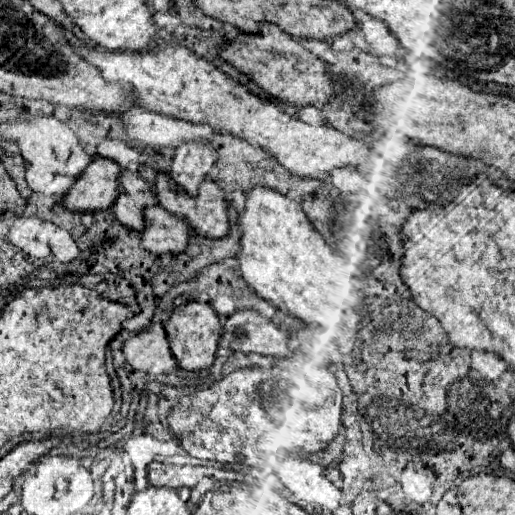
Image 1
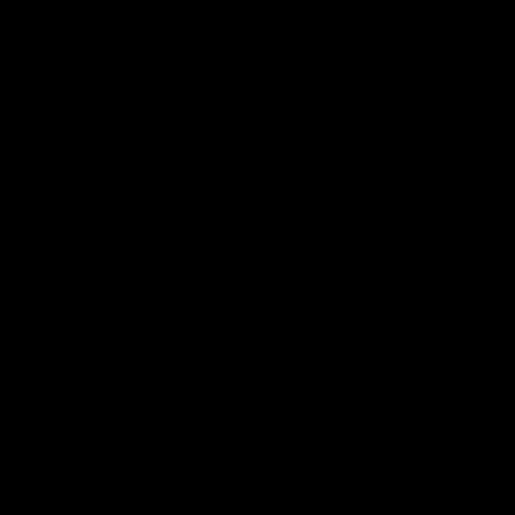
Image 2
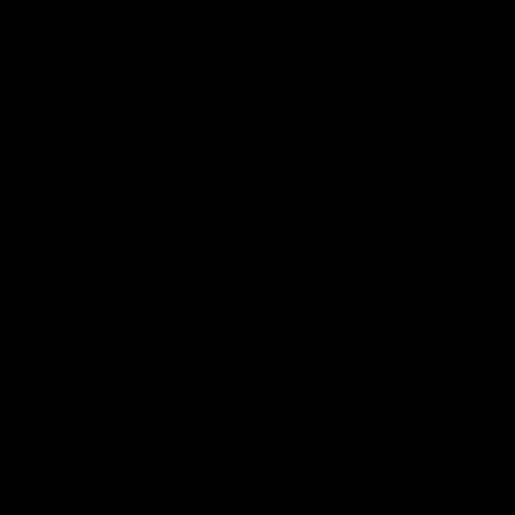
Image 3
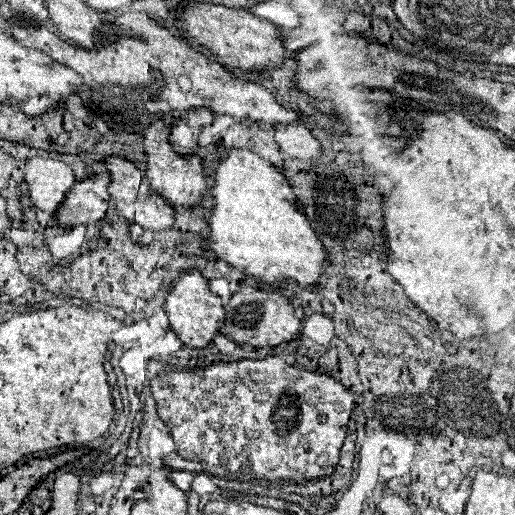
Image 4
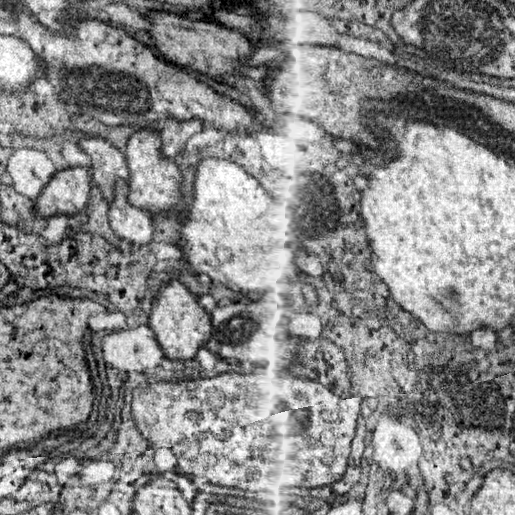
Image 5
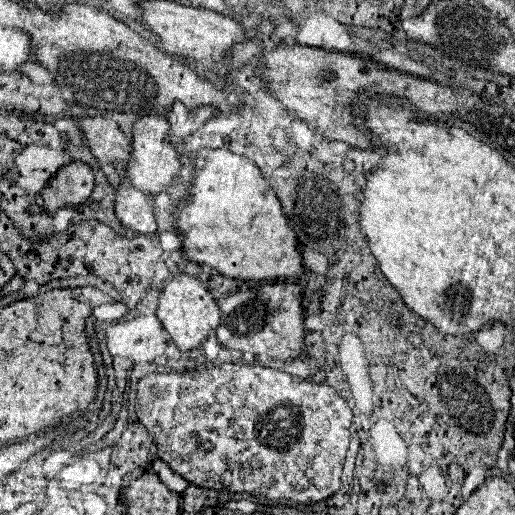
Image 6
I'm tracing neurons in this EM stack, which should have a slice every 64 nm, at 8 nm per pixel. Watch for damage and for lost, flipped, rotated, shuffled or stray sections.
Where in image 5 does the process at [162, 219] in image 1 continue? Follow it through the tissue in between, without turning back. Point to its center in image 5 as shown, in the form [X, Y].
[135, 224]

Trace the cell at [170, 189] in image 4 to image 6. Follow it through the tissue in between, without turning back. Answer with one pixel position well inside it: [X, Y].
[154, 167]

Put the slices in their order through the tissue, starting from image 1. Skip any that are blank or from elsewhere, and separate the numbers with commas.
1, 4, 5, 6

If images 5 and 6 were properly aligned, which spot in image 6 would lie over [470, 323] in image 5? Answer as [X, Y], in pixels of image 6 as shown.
[479, 327]

